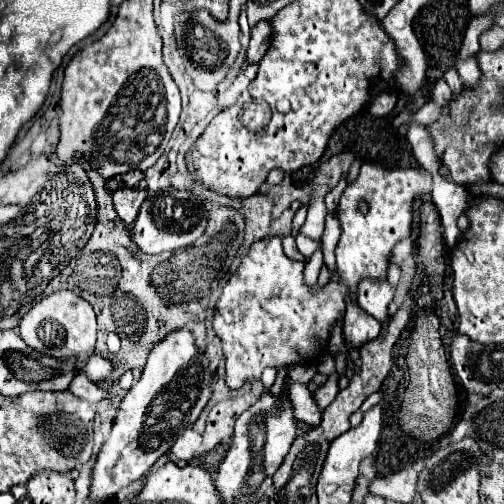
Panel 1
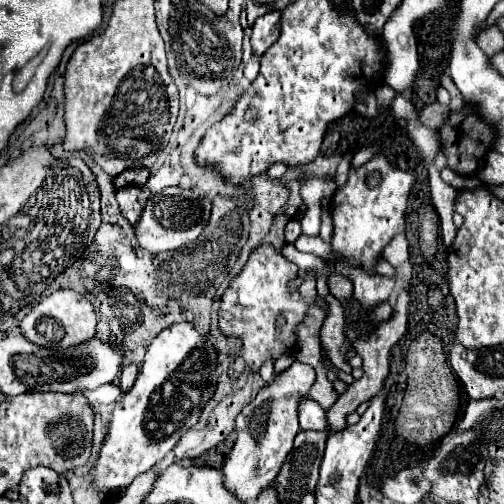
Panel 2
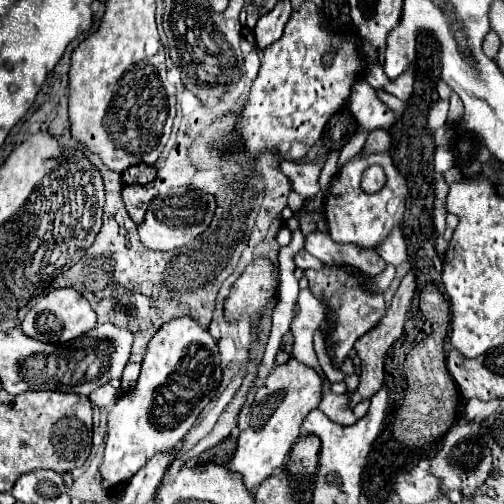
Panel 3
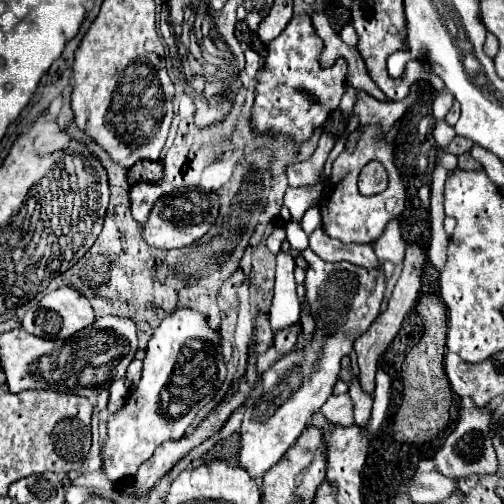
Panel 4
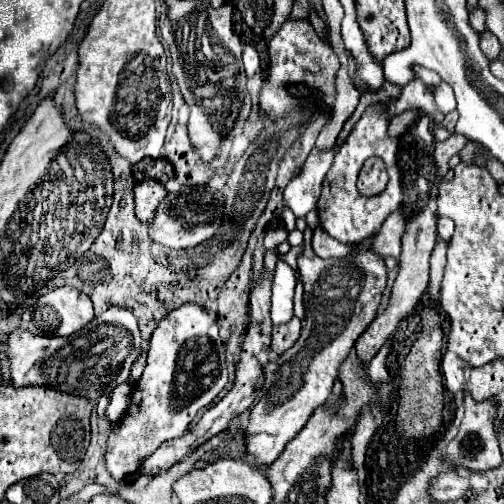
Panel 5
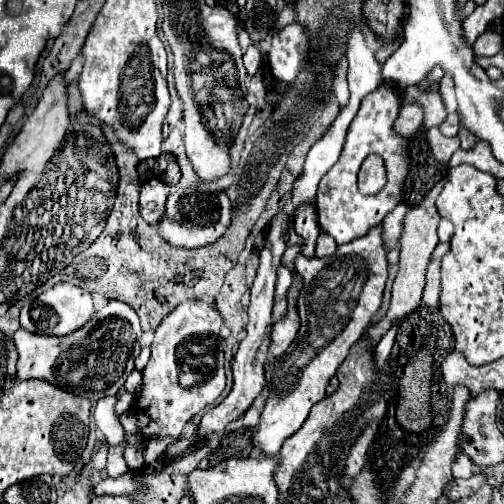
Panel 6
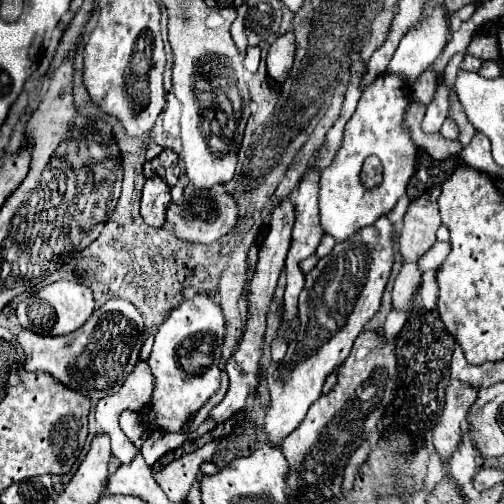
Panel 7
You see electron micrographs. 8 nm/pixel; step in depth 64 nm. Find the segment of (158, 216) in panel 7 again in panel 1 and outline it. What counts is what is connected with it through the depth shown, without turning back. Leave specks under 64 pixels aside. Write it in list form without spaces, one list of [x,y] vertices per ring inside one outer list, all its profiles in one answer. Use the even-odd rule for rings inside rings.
[[[120,188],[112,194],[116,212],[120,214],[120,218],[126,224],[132,224],[138,216],[138,210],[142,206],[142,202],[146,200],[146,192],[138,190],[138,188]]]

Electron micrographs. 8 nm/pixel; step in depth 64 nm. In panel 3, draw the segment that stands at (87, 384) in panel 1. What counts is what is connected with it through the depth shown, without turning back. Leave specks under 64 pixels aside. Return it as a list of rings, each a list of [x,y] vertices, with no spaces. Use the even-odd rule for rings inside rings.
[[[110,384],[100,386],[98,390],[94,390],[94,392],[89,396],[93,406],[97,406],[99,408],[112,406],[116,402],[117,398],[118,392],[116,392]]]

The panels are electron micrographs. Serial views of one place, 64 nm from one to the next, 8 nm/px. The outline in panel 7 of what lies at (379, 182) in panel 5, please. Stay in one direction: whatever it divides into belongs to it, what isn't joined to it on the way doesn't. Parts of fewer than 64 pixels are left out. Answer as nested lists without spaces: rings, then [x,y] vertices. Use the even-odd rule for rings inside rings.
[[[366,158],[364,168],[362,168],[362,182],[366,186],[376,186],[382,180],[382,168],[378,158]]]

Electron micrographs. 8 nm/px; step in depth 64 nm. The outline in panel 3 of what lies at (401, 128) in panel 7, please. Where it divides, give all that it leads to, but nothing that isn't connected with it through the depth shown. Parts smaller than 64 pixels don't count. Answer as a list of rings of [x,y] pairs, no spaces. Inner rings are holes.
[[[388,152],[356,154],[344,166],[340,166],[340,170],[336,172],[336,176],[332,178],[332,184],[328,188],[328,200],[324,200],[326,224],[328,224],[328,232],[330,232],[332,240],[338,244],[352,242],[352,244],[358,244],[364,248],[376,248],[390,234],[390,230],[402,222],[406,196],[408,196],[406,178],[396,170]],[[372,164],[380,164],[384,168],[386,186],[376,194],[364,194],[360,188],[360,176]]]

